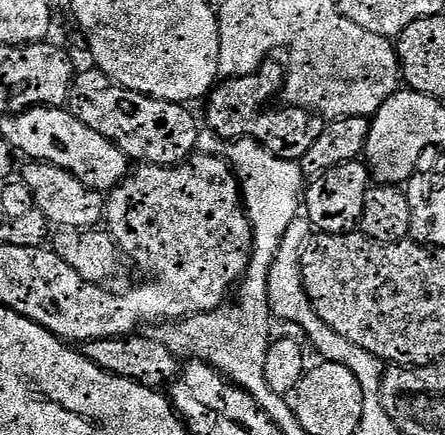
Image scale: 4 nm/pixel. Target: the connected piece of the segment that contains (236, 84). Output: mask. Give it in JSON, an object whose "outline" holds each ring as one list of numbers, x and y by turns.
{"outline":[[267,60,254,75,232,78,215,85,208,95,206,122,219,135,219,139,251,138,276,156,289,162,305,159,308,148,320,140,324,122,319,115,287,105,286,110,273,110,270,97,284,86,284,66,274,60]]}

